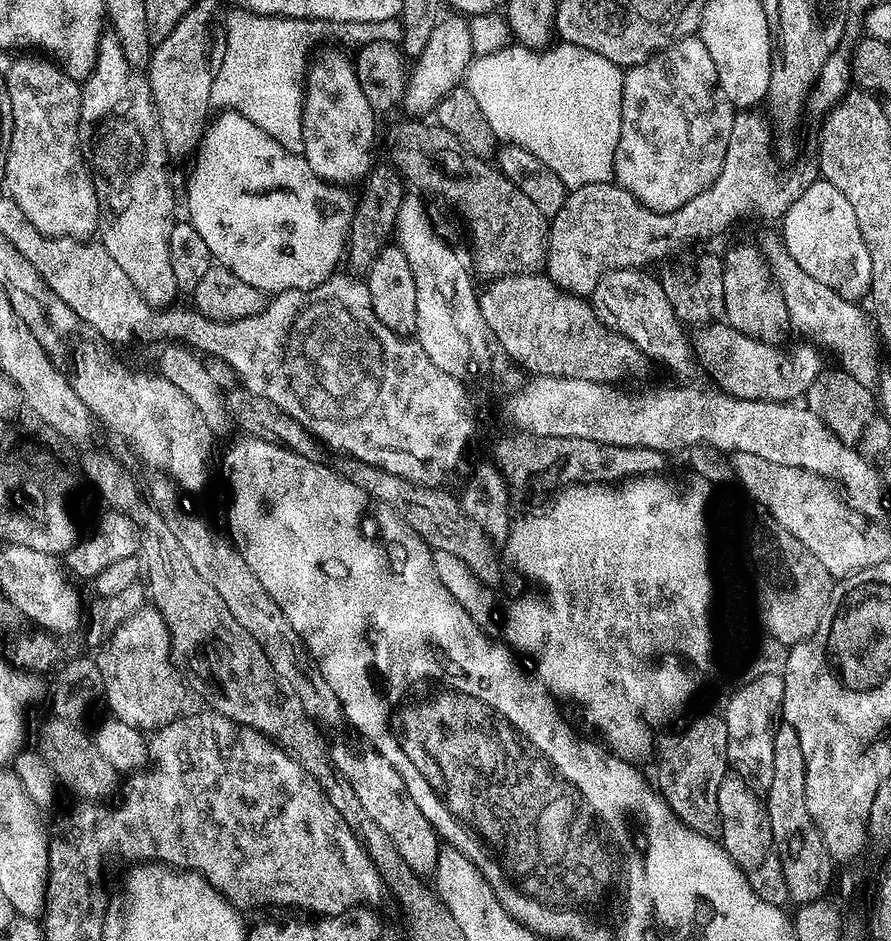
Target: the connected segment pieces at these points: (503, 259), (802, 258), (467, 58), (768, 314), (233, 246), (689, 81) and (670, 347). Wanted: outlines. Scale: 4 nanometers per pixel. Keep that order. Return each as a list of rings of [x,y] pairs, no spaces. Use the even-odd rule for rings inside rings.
[[[435,122],[408,123],[412,124],[402,125],[392,140],[392,160],[397,168],[395,171],[409,185],[412,183],[414,187],[421,188],[416,189],[421,193],[429,192],[432,196],[441,196],[465,220],[464,228],[468,231],[469,242],[472,243],[470,264],[475,275],[497,278],[535,273],[546,260],[546,218],[538,210],[538,206],[534,206],[534,202],[530,202],[530,198],[522,194],[522,190],[518,190],[518,186],[514,186],[514,182],[510,182],[499,167],[492,165],[491,168],[487,159],[469,156],[458,138],[450,134],[450,130]]]
[[[819,178],[804,194],[790,205],[782,219],[782,239],[788,253],[810,278],[818,278],[822,286],[830,286],[842,298],[863,301],[872,286],[870,250],[858,230],[858,218],[854,218],[854,206],[846,202],[846,194],[828,180]]]
[[[452,14],[449,20],[437,19],[427,39],[426,48],[420,56],[415,57],[408,74],[408,85],[404,91],[402,108],[409,112],[409,117],[424,118],[435,113],[436,107],[446,98],[448,92],[453,92],[465,79],[465,72],[474,59],[471,44],[469,23],[458,14]]]
[[[734,248],[723,253],[724,281],[724,320],[734,330],[741,332],[751,340],[760,340],[763,344],[779,345],[784,331],[789,331],[786,302],[776,287],[772,273],[759,251],[750,248]]]
[[[224,110],[219,114],[221,116],[217,120],[215,117],[209,123],[204,133],[204,139],[194,156],[196,165],[193,166],[192,177],[188,180],[187,219],[202,234],[213,261],[219,267],[229,268],[234,274],[238,274],[238,278],[242,278],[242,282],[247,282],[249,286],[254,286],[258,291],[265,294],[275,294],[295,288],[317,288],[339,269],[336,267],[339,266],[340,260],[342,264],[342,257],[345,255],[348,243],[348,231],[352,229],[352,208],[348,206],[336,208],[337,185],[321,179],[305,162],[301,153],[291,152],[278,142],[274,142],[274,138],[270,138],[270,134],[266,134],[258,126],[251,124],[240,113]]]
[[[695,35],[679,40],[631,65],[623,73],[620,136],[612,160],[611,175],[615,183],[628,191],[642,207],[661,213],[686,206],[718,178],[737,113],[728,95],[720,89],[718,70],[714,58],[710,58],[710,50],[706,50]]]
[[[620,268],[605,273],[594,286],[590,303],[602,323],[634,342],[653,361],[661,360],[668,368],[688,368],[694,364],[693,341],[684,333],[685,325],[674,314],[666,290],[648,270]]]

